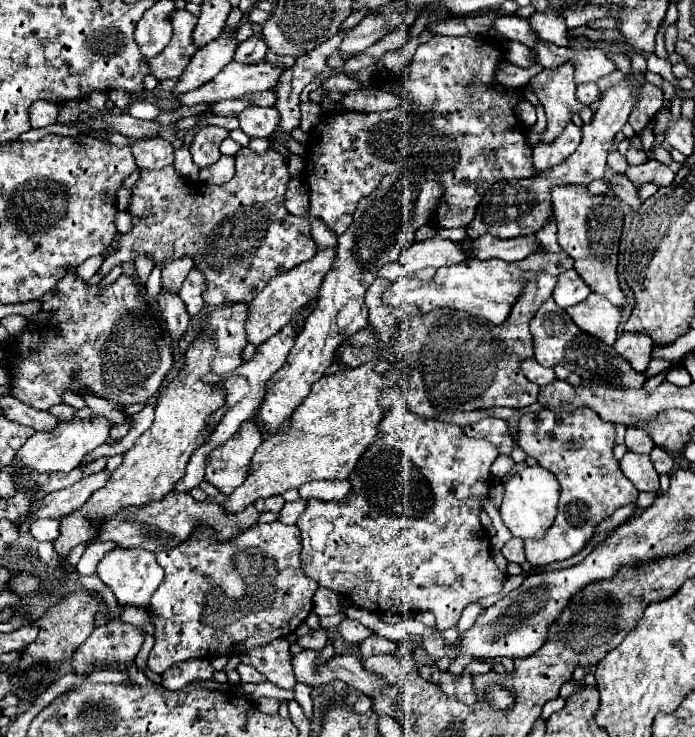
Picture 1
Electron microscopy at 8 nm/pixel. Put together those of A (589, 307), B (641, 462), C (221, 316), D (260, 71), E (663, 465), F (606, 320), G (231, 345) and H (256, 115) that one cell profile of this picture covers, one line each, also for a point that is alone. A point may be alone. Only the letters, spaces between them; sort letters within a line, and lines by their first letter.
A F
B
C G
D
E
H

